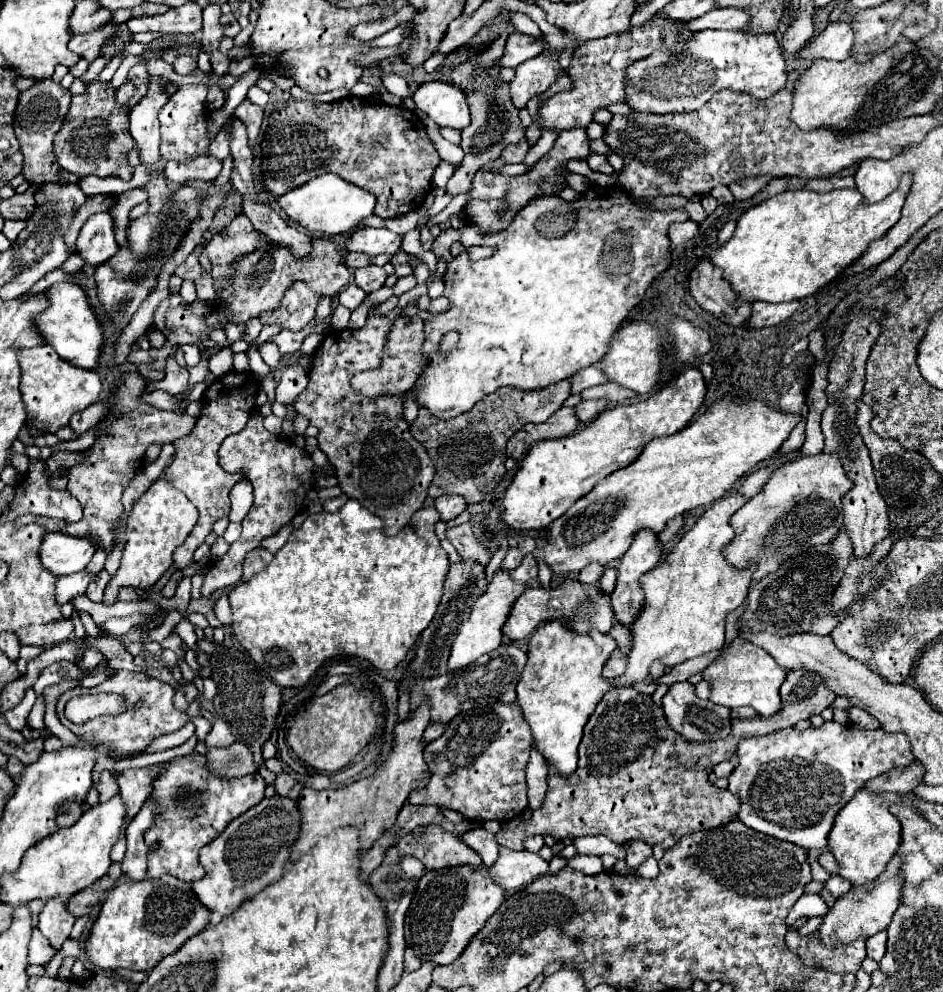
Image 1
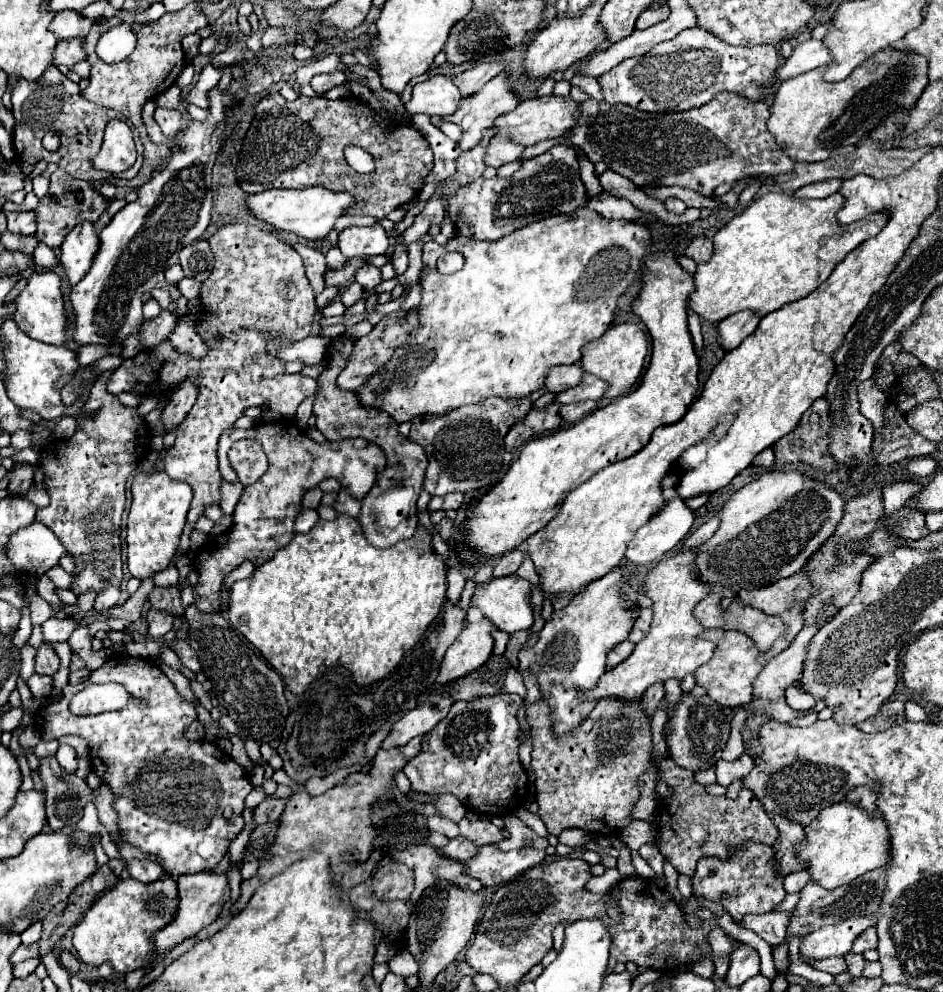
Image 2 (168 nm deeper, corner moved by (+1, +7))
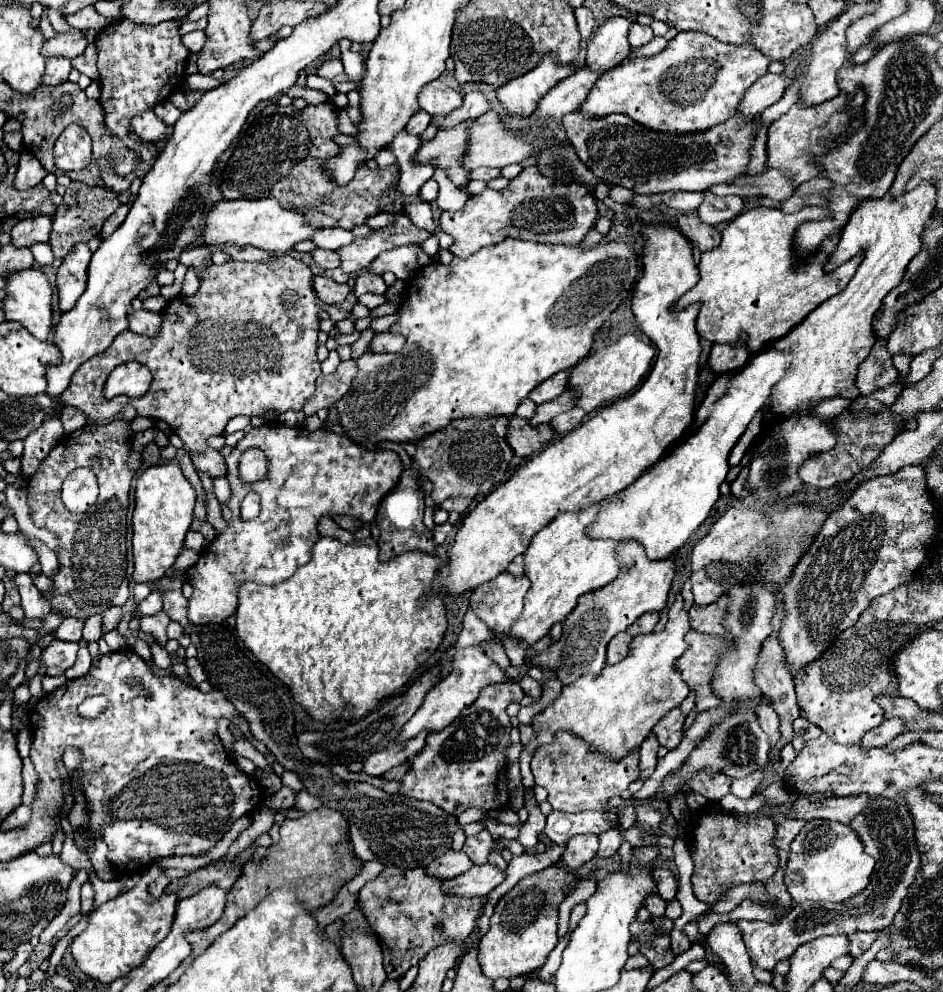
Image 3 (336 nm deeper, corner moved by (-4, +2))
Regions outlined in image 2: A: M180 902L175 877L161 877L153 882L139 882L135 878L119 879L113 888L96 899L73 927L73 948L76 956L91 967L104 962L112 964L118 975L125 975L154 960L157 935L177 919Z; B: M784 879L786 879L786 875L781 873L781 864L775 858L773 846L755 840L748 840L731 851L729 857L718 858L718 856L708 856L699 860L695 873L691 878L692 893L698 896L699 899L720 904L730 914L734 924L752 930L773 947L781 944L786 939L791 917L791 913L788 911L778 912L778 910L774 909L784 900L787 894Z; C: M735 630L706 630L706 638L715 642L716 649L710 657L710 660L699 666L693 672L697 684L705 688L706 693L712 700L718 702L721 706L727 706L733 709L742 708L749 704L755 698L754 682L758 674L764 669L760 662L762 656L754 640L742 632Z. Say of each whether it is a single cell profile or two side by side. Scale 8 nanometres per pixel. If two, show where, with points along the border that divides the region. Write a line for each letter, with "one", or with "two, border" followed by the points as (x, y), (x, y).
A: one
B: two, border (774, 910), (765, 913), (747, 914), (741, 920), (741, 925)
C: one

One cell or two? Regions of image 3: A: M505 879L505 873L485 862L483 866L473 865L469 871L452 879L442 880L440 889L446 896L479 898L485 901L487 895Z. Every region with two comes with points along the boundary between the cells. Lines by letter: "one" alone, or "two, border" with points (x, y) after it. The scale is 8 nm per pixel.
A: one

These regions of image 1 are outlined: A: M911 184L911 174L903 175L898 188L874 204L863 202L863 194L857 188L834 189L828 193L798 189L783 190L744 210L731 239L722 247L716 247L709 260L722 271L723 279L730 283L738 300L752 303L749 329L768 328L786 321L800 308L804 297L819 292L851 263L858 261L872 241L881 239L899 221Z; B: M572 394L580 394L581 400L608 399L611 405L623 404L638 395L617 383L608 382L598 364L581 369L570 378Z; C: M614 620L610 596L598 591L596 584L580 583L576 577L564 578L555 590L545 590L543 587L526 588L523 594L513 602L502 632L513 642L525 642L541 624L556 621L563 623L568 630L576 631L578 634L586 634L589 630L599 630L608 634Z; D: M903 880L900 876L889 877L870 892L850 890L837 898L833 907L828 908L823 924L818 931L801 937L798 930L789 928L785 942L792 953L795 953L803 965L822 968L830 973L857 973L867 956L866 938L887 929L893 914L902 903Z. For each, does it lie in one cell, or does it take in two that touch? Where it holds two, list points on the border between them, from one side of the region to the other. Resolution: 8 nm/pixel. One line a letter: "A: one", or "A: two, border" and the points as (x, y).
A: two, border (801, 302), (798, 299), (779, 302), (756, 300), (752, 304)
B: two, border (607, 382), (590, 386), (579, 393)
C: one
D: two, border (816, 932), (815, 935), (827, 946), (848, 945), (856, 938), (865, 938)

